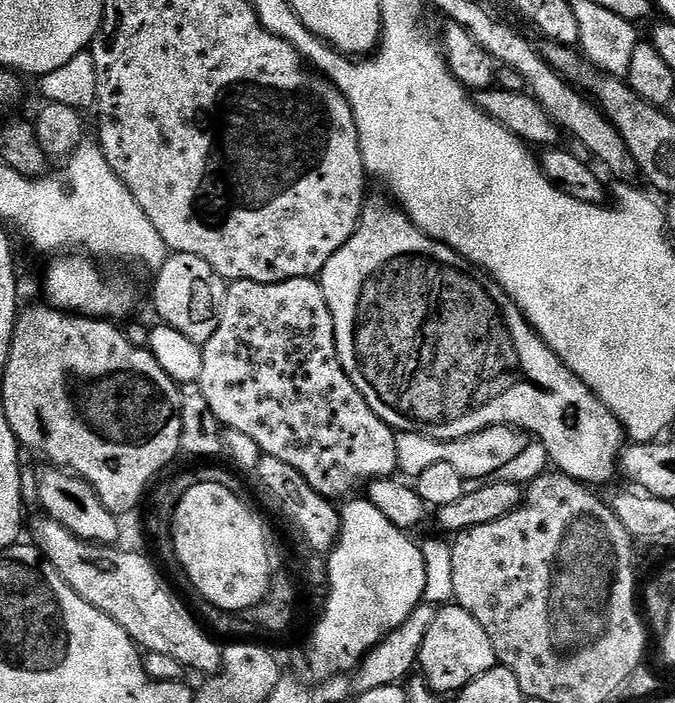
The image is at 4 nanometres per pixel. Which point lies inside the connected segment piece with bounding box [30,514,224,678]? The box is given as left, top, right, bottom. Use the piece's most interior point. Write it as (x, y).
(126, 587)

